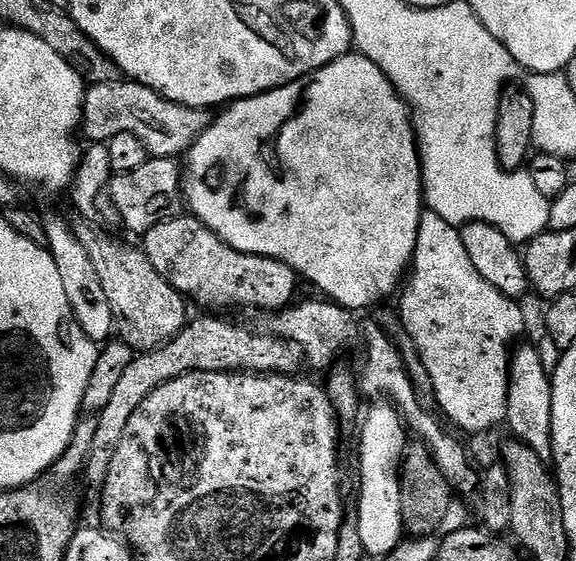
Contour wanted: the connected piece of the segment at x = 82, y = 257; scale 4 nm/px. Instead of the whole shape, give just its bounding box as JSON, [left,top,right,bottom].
[46,220,116,346]

